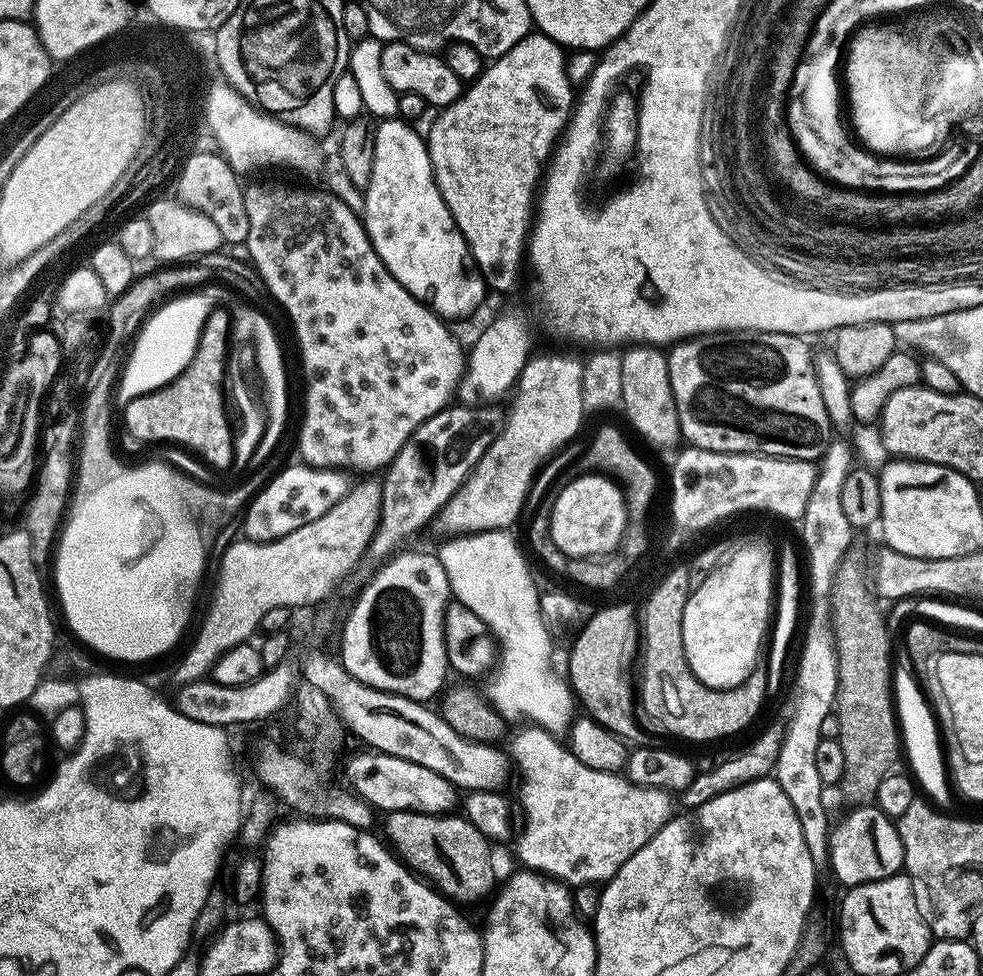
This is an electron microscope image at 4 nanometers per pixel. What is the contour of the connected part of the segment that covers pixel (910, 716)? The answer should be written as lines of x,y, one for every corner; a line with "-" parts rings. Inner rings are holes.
897,667
894,672
894,707
895,715
898,717
899,735
902,737
902,748
906,754
908,751
908,764
912,767
911,775
922,789
923,795
933,805
948,806
944,804
951,802
954,792
950,787
946,752
945,749
940,749
940,736
936,733
938,721
924,695
923,688
916,679
916,673
911,667
903,667
900,669

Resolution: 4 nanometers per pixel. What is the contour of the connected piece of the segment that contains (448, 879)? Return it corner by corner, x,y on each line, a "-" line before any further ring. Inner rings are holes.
390,812
383,817
383,835
395,855
417,876
431,884
440,895
448,897
453,904
465,906
476,904
479,900
487,901
493,895
498,879
492,869
493,845
477,826
472,825
463,815
456,815
428,816
425,812

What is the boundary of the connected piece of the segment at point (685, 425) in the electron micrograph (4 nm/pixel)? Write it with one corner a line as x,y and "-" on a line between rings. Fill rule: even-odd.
717,332
671,345
668,369
681,437
702,450
819,461
834,441
834,433
816,377
817,361
808,344
803,336
781,332

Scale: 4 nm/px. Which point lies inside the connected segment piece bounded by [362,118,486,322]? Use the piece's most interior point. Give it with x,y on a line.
408,223

